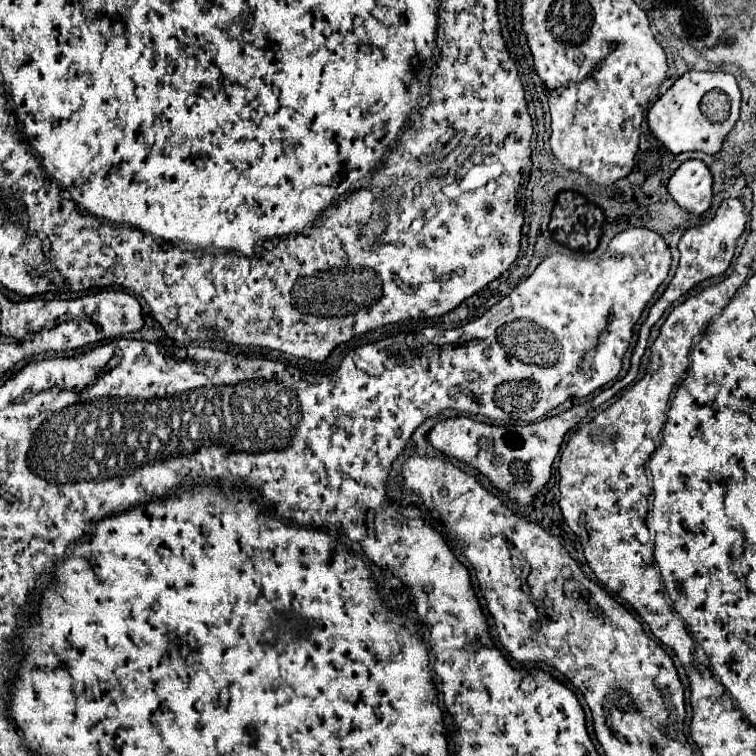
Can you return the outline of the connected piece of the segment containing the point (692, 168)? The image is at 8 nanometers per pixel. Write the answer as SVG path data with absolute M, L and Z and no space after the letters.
M684 161L668 181L668 193L688 213L702 215L712 201L712 173L702 161Z

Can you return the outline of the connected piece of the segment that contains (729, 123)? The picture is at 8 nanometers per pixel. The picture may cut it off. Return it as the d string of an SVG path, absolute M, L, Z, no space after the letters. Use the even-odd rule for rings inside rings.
M688 71L684 73L648 111L648 125L654 131L656 139L660 139L672 153L684 153L684 151L702 151L708 155L714 155L722 149L722 141L726 135L734 129L734 125L740 119L740 89L730 73L706 73L706 71ZM722 89L732 99L730 117L724 123L710 123L698 109L700 99L712 91Z

